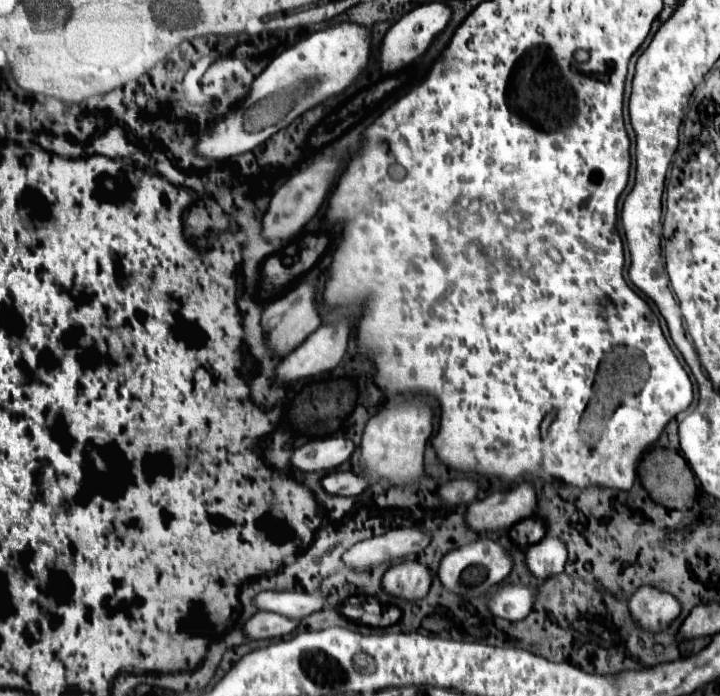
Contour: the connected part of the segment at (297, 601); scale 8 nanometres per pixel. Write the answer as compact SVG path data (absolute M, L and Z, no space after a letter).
M260 591L254 597L258 611L270 611L288 619L304 619L322 609L322 597L302 591Z

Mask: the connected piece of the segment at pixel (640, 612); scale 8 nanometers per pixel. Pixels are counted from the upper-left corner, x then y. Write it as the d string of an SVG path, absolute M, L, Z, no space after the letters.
M646 585L630 597L628 607L632 619L644 631L664 631L680 615L680 603L674 595Z

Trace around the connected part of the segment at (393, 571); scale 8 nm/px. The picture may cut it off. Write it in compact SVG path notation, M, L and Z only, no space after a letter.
M404 561L400 565L390 567L382 577L382 589L394 597L406 601L424 599L430 589L432 577L428 567L418 561Z

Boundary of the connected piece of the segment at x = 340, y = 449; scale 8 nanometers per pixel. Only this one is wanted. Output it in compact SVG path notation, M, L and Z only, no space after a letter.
M343 434L312 439L292 453L290 467L304 473L332 471L350 459L354 443Z

